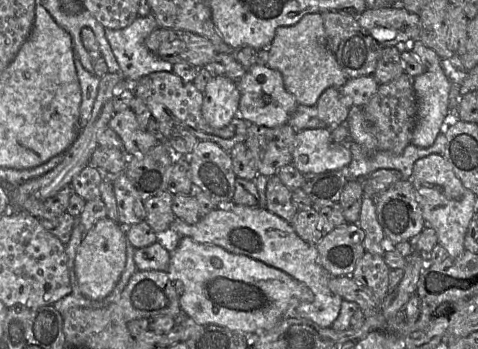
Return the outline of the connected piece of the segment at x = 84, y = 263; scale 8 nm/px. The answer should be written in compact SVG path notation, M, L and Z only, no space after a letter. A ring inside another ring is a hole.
M109 217L100 219L83 237L75 258L75 271L82 294L91 300L107 297L125 269L127 253L125 229Z

